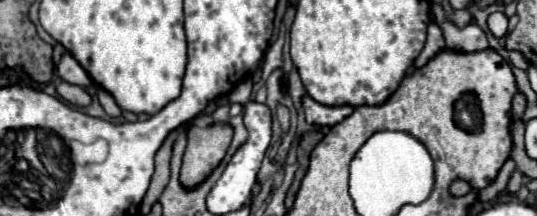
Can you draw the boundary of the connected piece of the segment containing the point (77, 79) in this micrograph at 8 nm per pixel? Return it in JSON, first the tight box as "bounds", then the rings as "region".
{"bounds":[57,54,91,88],"region":[[[63,54],[59,66],[57,66],[57,74],[69,82],[69,84],[75,84],[75,86],[81,86],[81,88],[87,88],[91,84],[91,78],[87,76],[87,72],[79,66],[79,62],[71,56],[71,54]]]}

